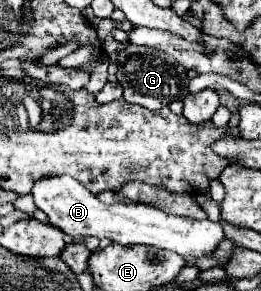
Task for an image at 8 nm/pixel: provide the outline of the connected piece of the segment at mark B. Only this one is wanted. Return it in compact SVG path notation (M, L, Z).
M53 175L43 177L31 191L35 205L49 215L51 225L59 227L63 233L81 239L85 235L95 235L99 239L107 237L119 245L153 245L159 249L169 249L185 259L187 265L195 265L197 259L211 255L217 245L225 239L221 223L213 223L209 219L197 221L189 217L167 215L161 209L151 205L103 205L89 189L85 189L79 181L69 175Z

